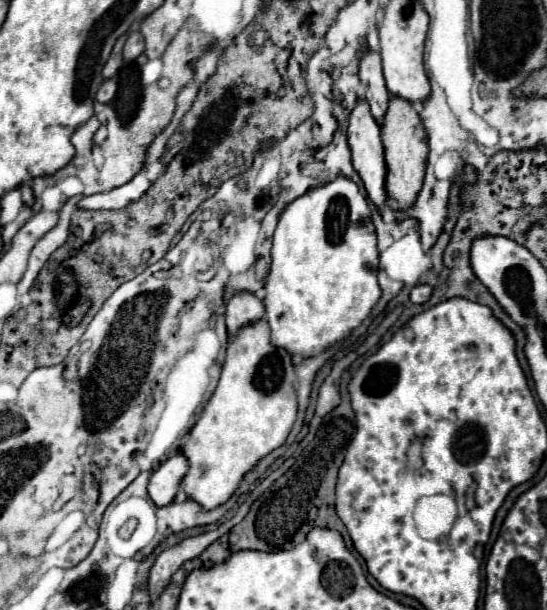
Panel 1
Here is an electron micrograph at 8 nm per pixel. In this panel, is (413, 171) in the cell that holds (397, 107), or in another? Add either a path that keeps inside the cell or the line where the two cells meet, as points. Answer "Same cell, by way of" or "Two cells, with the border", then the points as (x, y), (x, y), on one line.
Same cell, by way of (405, 141)

